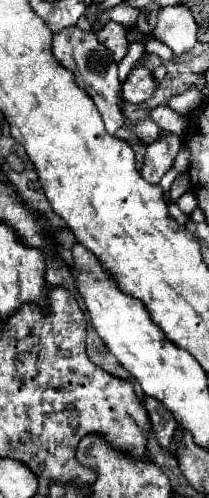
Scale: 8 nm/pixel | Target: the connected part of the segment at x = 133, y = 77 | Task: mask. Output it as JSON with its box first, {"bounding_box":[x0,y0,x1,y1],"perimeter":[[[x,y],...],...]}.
{"bounding_box":[122,69,156,103],"perimeter":[[[132,69],[128,79],[122,83],[122,97],[128,103],[142,103],[156,91],[156,81],[148,69]]]}

